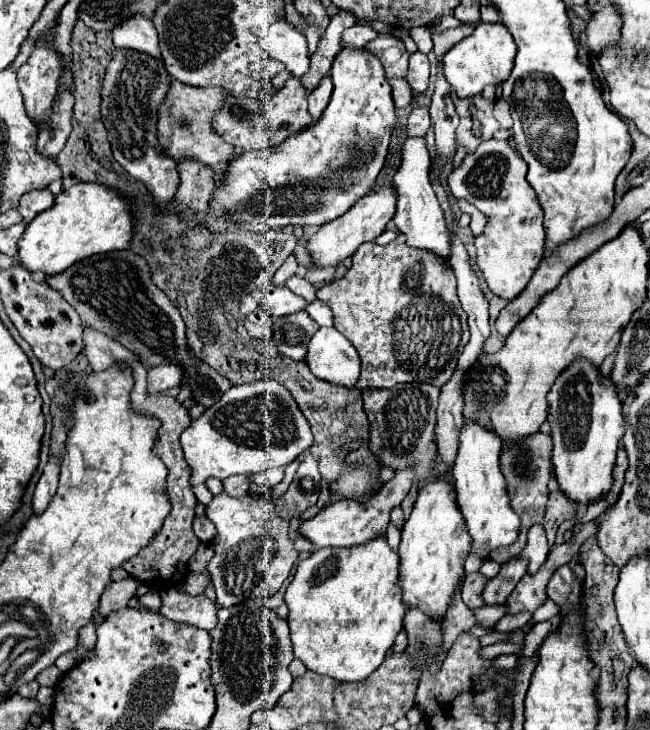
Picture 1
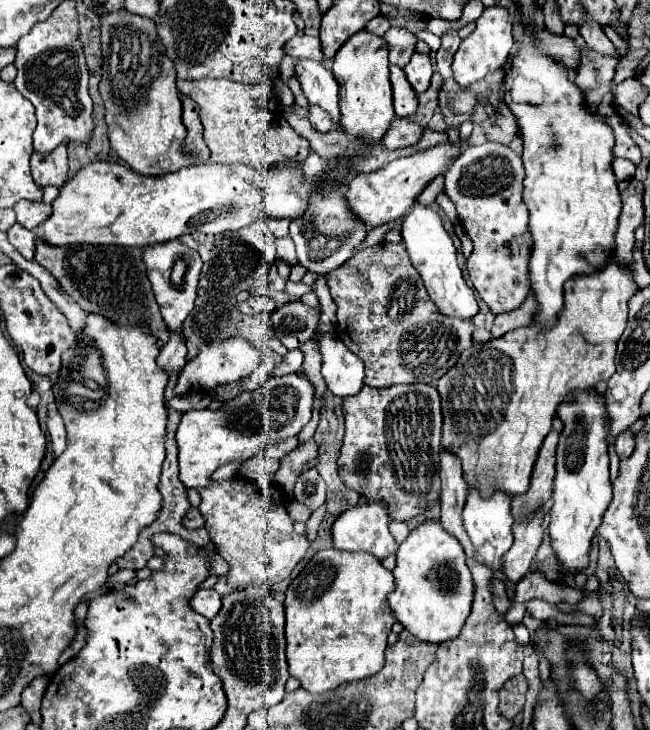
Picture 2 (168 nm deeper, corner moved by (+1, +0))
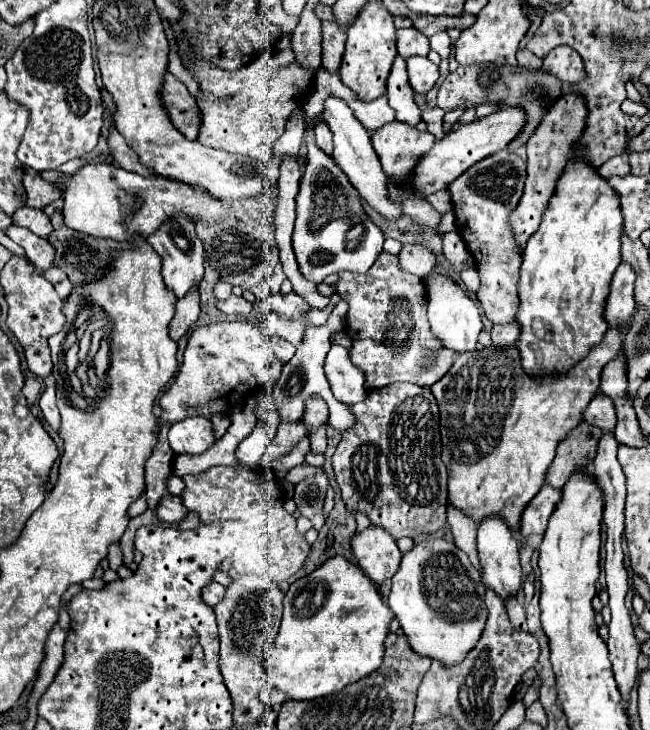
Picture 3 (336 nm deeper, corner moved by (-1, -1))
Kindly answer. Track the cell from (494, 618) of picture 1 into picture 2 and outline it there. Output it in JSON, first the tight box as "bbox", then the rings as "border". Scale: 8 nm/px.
{"bbox":[511,569,583,607],"border":[[[539,569],[533,573],[527,573],[515,587],[515,595],[511,599],[511,605],[525,603],[529,599],[543,599],[547,603],[553,603],[557,607],[573,607],[579,599],[583,597],[581,589],[575,587],[565,587],[551,583]]]}

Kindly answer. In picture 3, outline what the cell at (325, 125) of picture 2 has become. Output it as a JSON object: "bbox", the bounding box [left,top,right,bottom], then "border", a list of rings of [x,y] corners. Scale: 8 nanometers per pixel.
{"bbox":[315,122,333,156],"border":[[[321,122],[321,124],[315,126],[315,142],[317,142],[317,146],[319,146],[327,156],[331,156],[331,152],[333,152],[333,140],[331,140],[331,130],[327,128],[325,122]]]}

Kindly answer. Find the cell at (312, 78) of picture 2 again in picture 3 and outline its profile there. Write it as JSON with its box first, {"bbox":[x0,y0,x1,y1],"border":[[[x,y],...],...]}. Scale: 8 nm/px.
{"bbox":[323,98,403,222],"border":[[[329,98],[325,102],[325,110],[323,110],[323,116],[325,116],[325,122],[329,126],[329,130],[333,132],[333,144],[335,144],[335,152],[333,152],[333,158],[335,158],[335,164],[345,172],[345,176],[351,180],[351,184],[355,186],[355,190],[359,192],[361,200],[365,204],[369,204],[375,212],[379,212],[383,218],[395,222],[403,216],[403,210],[399,204],[395,204],[391,200],[391,194],[387,190],[387,176],[385,172],[381,170],[381,164],[379,164],[379,158],[375,154],[375,150],[371,148],[371,134],[365,130],[365,126],[353,116],[351,108],[339,100],[339,98]]]}

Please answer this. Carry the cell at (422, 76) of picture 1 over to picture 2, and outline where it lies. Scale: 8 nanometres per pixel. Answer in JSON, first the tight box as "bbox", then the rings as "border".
{"bbox":[403,53,433,93],"border":[[[415,53],[411,57],[411,61],[403,67],[403,71],[407,75],[407,81],[415,89],[415,93],[427,91],[429,81],[431,81],[431,75],[433,75],[433,67],[431,67],[431,61],[429,61],[429,55]]]}

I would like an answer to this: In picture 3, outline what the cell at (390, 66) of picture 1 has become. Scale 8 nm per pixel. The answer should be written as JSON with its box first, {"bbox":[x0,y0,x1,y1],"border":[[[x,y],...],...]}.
{"bbox":[397,28,429,58],"border":[[[415,28],[407,30],[397,30],[397,50],[399,56],[409,58],[409,56],[427,56],[429,54],[429,38],[423,36]]]}

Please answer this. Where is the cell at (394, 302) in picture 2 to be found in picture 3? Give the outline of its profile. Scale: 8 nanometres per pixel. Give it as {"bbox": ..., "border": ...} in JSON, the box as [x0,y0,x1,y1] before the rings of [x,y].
{"bbox":[337,252,457,390],"border":[[[381,252],[365,274],[341,272],[337,294],[349,304],[345,334],[353,338],[351,362],[365,372],[369,390],[391,382],[411,382],[429,388],[447,374],[457,354],[447,352],[431,336],[423,304],[423,280],[401,272],[397,256]]]}

